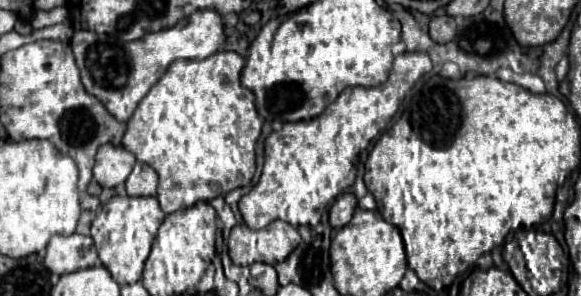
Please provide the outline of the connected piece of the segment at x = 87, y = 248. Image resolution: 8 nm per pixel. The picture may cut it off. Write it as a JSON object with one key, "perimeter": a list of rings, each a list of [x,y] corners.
{"perimeter":[[[70,234],[70,236],[52,236],[46,248],[44,266],[54,274],[68,274],[84,270],[98,262],[96,248],[90,236]]]}

